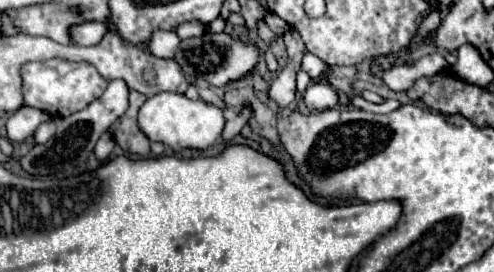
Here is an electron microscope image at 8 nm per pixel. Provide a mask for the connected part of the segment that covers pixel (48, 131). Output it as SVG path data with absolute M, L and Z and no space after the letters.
M50 119L50 121L42 123L42 125L36 129L34 139L36 139L36 143L46 143L46 141L48 141L52 135L54 135L54 121Z

